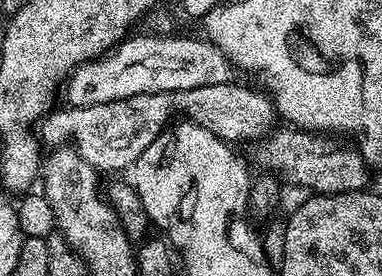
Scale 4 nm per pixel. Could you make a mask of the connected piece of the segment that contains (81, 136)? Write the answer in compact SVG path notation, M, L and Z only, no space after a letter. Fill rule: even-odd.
M230 80L189 88L188 91L129 96L128 99L109 100L108 103L95 104L92 107L68 105L65 110L55 108L38 123L37 137L47 148L68 144L74 146L79 155L97 172L123 170L126 166L127 169L134 167L141 152L145 152L145 148L149 148L149 144L157 140L159 133L172 125L176 116L213 132L213 136L228 144L251 144L271 133L276 125L275 104L262 89L254 85L238 86L236 82Z

